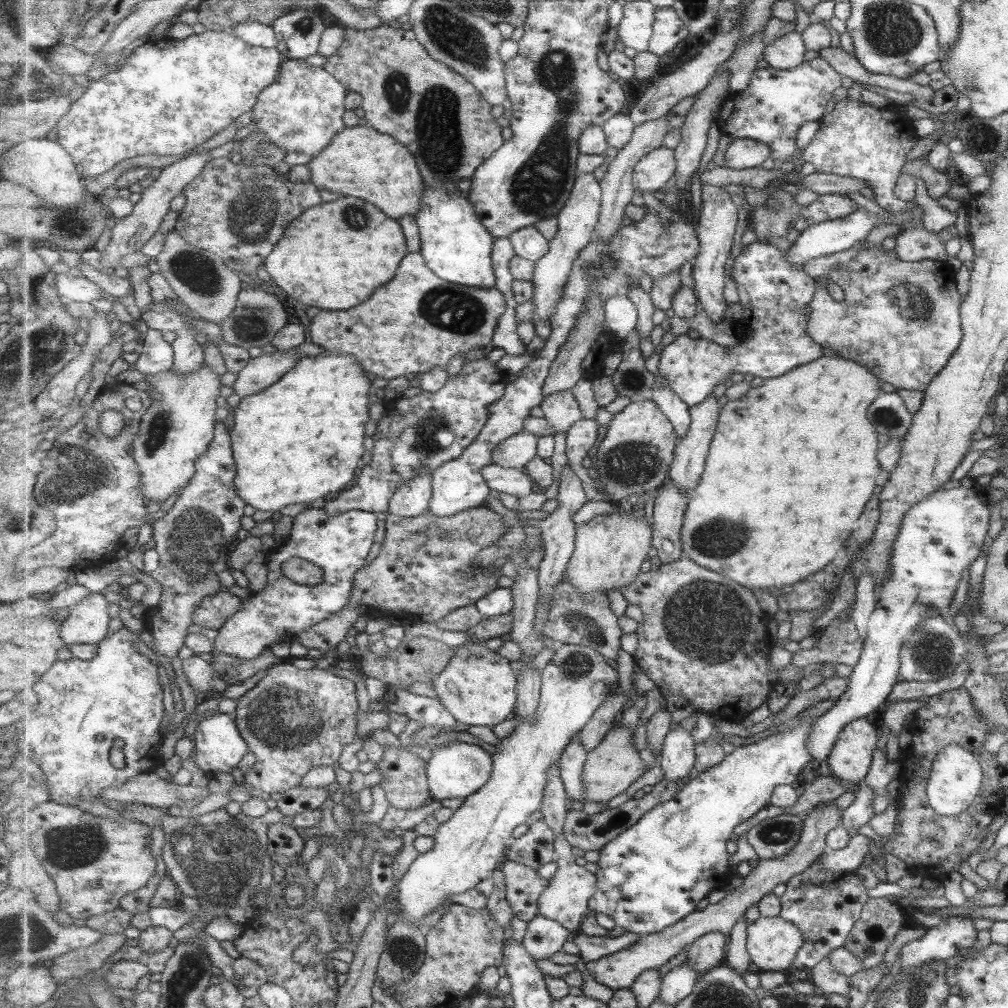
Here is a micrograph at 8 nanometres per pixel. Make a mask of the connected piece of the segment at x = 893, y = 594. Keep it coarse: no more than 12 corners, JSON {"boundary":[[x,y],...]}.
{"boundary":[[941,488],[905,513],[846,689],[812,724],[825,762],[899,678],[903,640],[951,602],[989,510]]}

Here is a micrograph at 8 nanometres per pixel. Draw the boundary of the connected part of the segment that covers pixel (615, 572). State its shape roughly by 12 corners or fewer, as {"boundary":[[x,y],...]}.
{"boundary":[[621,513],[578,525],[566,576],[581,594],[642,573],[654,527]]}

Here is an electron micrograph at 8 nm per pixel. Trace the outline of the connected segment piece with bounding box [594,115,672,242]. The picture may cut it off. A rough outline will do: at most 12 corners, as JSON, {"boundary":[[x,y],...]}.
{"boundary":[[666,115],[636,125],[610,163],[602,186],[595,238],[607,242],[622,227],[635,194],[634,172],[664,146]]}

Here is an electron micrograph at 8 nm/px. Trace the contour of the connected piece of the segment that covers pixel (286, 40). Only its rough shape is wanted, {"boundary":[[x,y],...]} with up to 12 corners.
{"boundary":[[301,8],[278,18],[273,28],[285,59],[319,52],[328,27]]}

